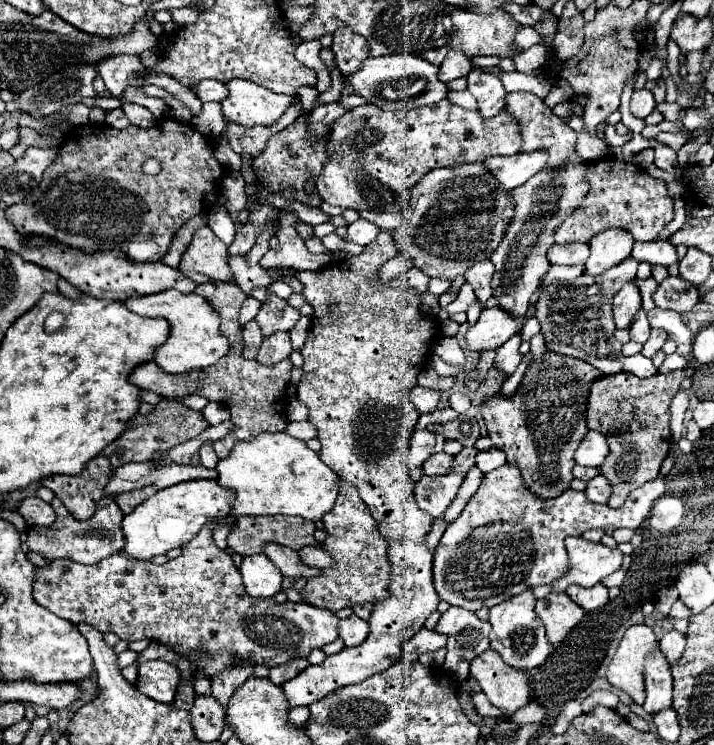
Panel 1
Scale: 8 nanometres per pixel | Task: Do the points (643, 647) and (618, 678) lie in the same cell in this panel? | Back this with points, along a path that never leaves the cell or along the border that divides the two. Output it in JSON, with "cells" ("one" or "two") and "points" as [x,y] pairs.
{"cells":"one","points":[[633,662]]}

